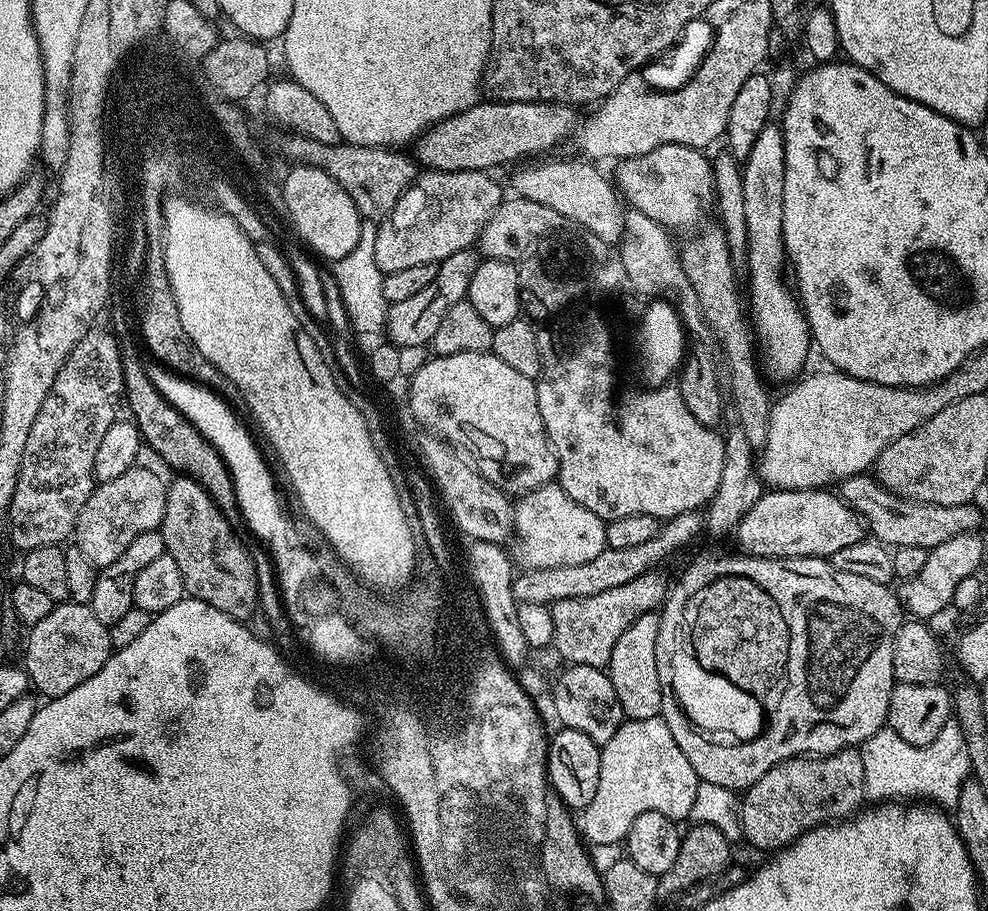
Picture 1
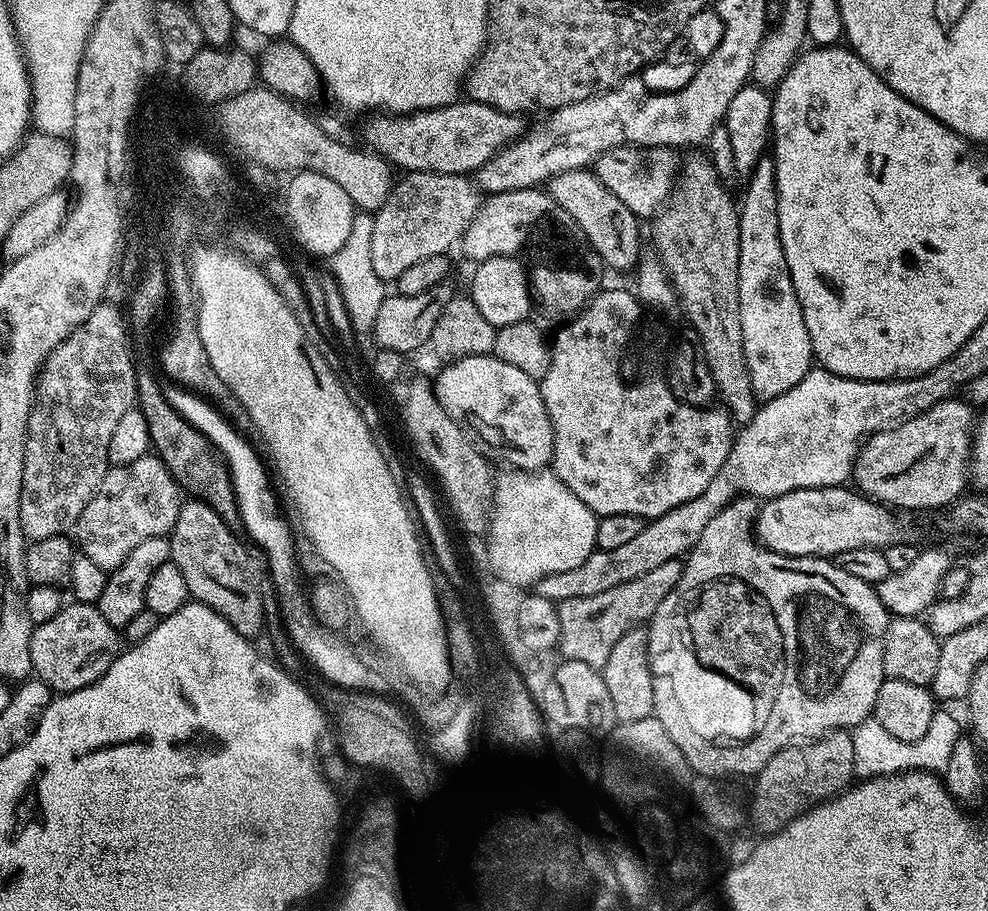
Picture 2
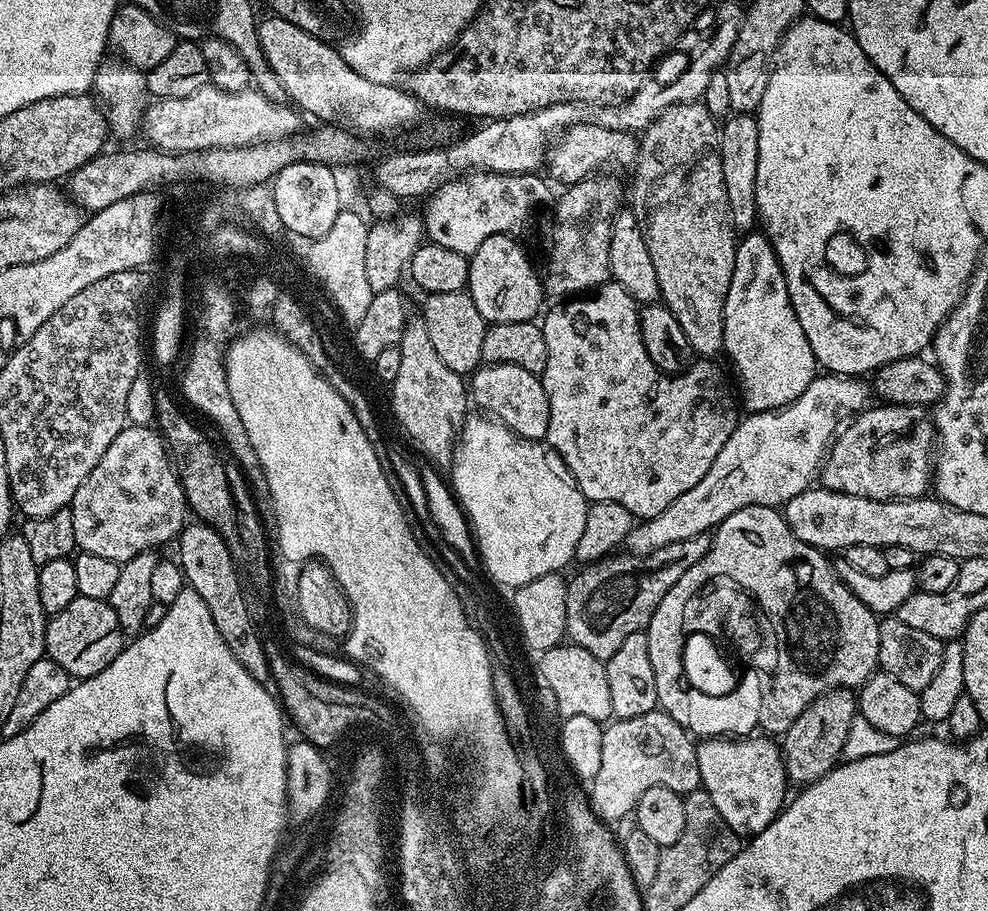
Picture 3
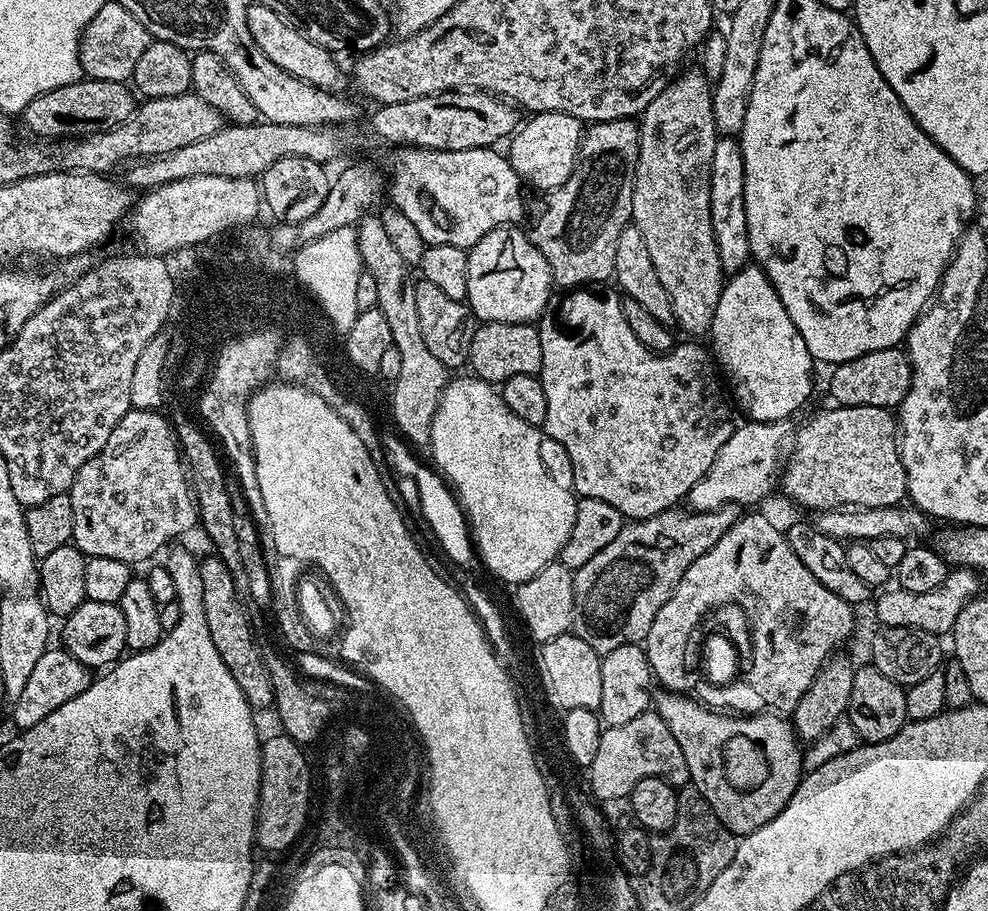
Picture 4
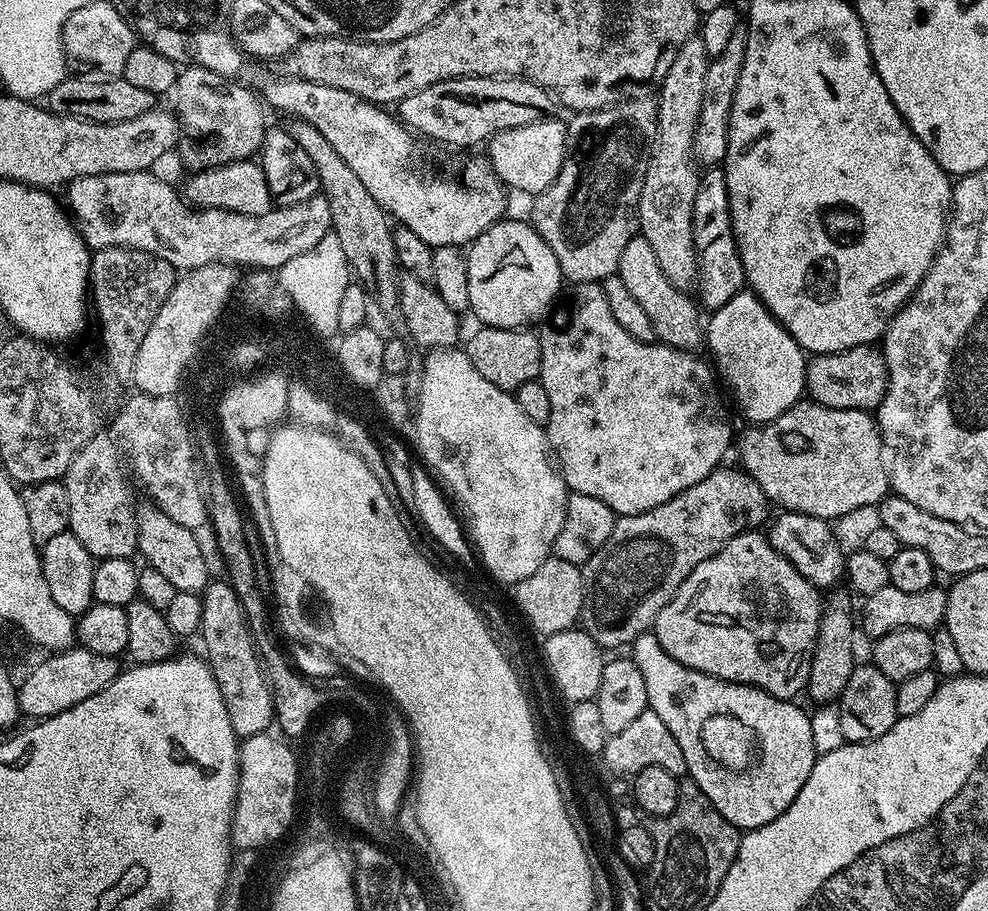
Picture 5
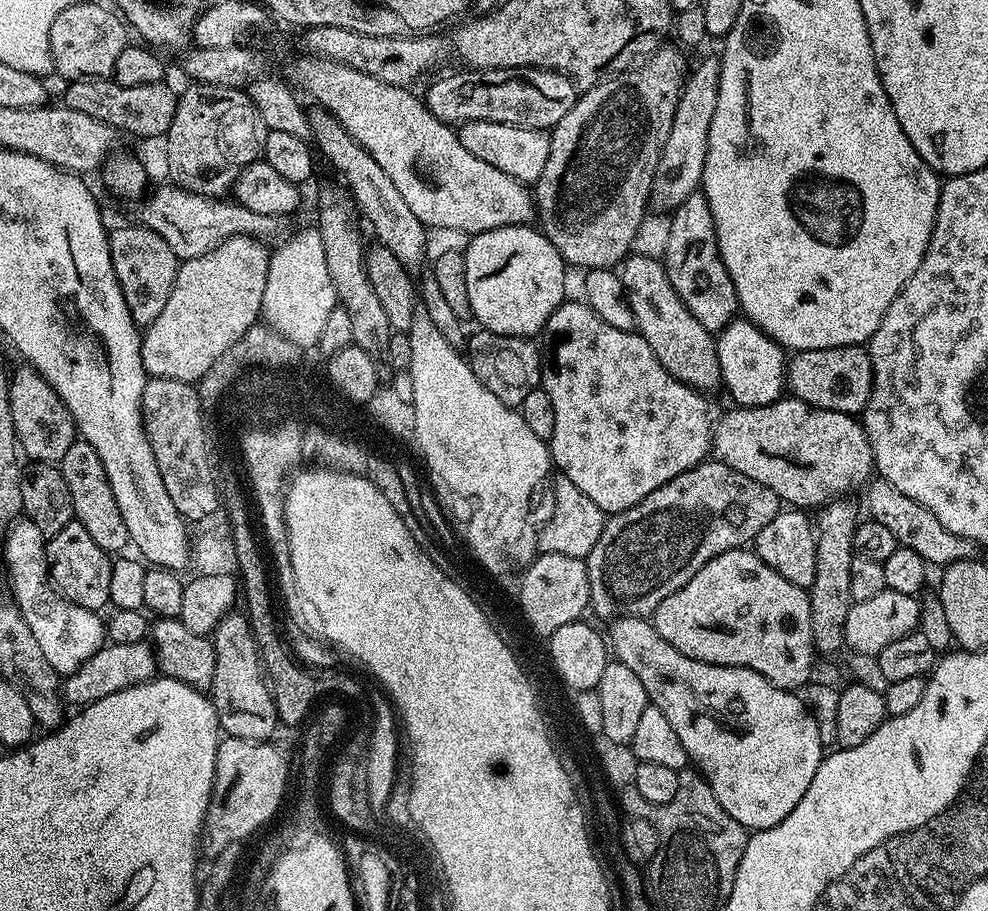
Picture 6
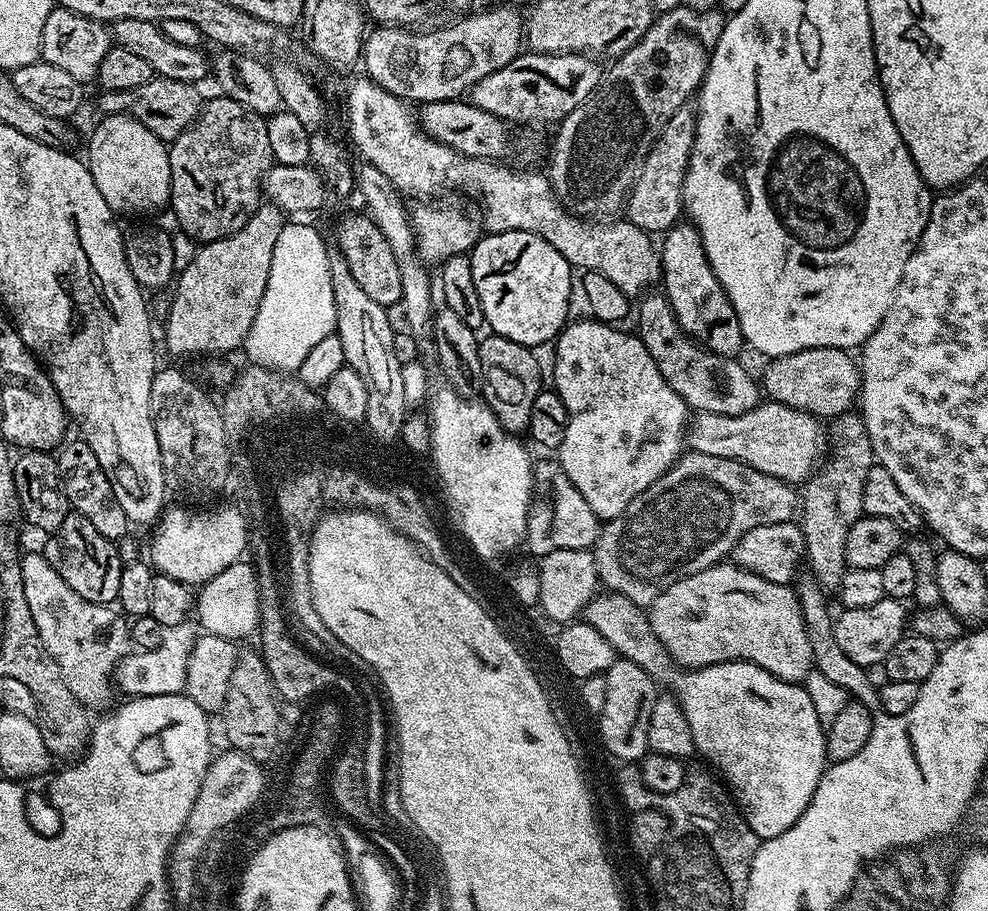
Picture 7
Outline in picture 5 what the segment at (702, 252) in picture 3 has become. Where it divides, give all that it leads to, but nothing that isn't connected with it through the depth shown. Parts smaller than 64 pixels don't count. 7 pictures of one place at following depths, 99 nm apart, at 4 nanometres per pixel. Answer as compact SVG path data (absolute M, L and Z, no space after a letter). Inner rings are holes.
M699 34L682 42L682 50L678 50L678 58L670 62L670 70L666 70L664 79L659 81L660 96L656 101L656 136L652 140L652 157L648 160L646 174L642 178L642 194L636 207L639 235L650 242L654 255L658 258L658 266L662 266L662 274L670 278L670 282L681 290L688 290L696 283L696 247L692 237L692 215L694 214L694 194L698 192L701 169L692 155L694 134L698 126L698 114L702 110L704 90L706 88L706 70L709 62L708 51Z

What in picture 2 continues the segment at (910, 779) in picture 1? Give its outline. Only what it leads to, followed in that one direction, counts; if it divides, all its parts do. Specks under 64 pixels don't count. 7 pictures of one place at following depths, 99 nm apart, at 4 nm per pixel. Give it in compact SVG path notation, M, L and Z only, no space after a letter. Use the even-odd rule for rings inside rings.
M937 710L934 718L930 718L930 730L918 738L918 742L902 742L902 738L894 738L875 718L863 720L851 729L854 742L855 775L860 778L873 776L889 776L893 772L909 772L911 770L940 770L947 765L950 754L954 754L954 742L962 735L960 724L944 710Z

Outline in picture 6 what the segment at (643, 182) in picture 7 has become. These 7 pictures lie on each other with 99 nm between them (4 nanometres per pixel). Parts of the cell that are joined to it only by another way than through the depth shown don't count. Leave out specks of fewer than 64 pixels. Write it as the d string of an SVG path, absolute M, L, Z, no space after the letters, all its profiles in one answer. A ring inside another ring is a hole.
M719 55L708 56L693 72L691 69L687 73L684 91L681 92L680 101L674 110L674 122L670 126L664 152L660 155L652 179L650 200L653 205L674 210L701 187L710 138L710 122L714 118L714 106L718 106L720 59Z

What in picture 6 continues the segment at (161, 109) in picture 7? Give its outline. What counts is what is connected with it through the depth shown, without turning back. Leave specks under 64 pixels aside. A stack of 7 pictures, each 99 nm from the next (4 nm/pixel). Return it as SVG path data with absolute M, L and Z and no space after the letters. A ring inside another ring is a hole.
M114 79L106 80L73 80L64 92L63 107L73 108L82 114L90 114L98 122L108 124L121 133L129 132L132 136L160 136L163 137L170 130L170 122L176 113L177 93L167 88L167 83L151 84L150 86L122 86Z

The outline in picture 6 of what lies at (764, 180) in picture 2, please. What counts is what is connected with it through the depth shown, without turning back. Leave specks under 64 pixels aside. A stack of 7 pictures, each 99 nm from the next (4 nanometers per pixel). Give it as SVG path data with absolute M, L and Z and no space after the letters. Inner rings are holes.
M747 318L731 320L716 336L718 366L723 387L742 408L772 404L786 392L786 352Z

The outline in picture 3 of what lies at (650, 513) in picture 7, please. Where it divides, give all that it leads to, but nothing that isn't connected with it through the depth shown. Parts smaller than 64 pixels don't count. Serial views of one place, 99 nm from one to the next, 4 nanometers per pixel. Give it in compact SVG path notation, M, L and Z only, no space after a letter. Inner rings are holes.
M705 534L663 546L648 555L625 554L605 558L580 570L584 572L568 580L567 639L607 662L614 650L618 650L618 646L630 638L630 634L647 629L658 602L666 598L674 582L678 582L678 578L682 578L682 574L686 574L694 562L708 553L711 544L711 535Z

